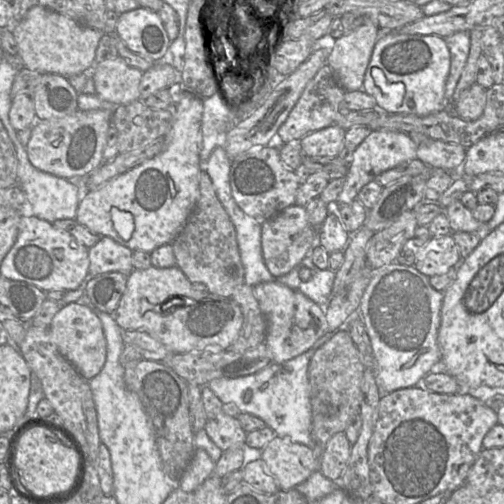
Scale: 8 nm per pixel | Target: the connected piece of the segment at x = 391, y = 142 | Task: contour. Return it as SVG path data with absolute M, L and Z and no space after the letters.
M373 129L368 136L357 146L352 155L352 161L345 176L345 183L338 195L337 204L349 203L356 199L363 186L382 172L399 164L416 158L418 144L413 138L402 131Z

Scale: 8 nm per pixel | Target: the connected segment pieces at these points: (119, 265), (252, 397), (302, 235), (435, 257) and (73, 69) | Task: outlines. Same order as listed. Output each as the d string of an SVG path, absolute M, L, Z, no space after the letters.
M101 237L88 250L89 274L98 276L106 272L130 275L133 271L133 251L111 237Z
M329 330L321 336L306 352L283 363L271 363L262 370L235 378L216 378L207 386L223 404L233 403L240 412L249 413L262 419L276 436L288 438L293 442L310 448L319 460L324 448L317 445L310 435L312 408L310 402L310 384L308 365L315 351L326 343L334 332Z
M291 205L265 220L261 228L261 247L264 264L273 276L282 276L295 268L317 244L318 229L308 220L305 207Z
M452 233L431 237L419 250L414 266L422 274L432 277L458 267L462 260Z
M39 5L31 7L17 25L13 26L11 23L10 27L4 28L11 28L18 48L21 67L40 73L54 73L65 77L91 71L96 64L95 55L99 40L104 34L104 31L83 26L64 14Z

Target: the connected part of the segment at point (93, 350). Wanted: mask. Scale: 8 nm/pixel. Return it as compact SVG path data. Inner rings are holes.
M77 302L63 306L53 317L49 331L59 352L76 368L82 377L90 380L101 371L107 355L106 338L100 319L87 306Z

